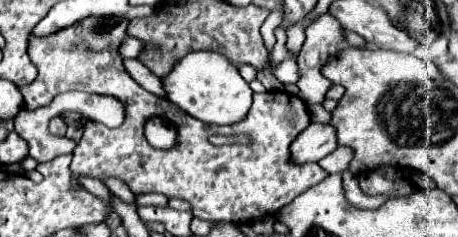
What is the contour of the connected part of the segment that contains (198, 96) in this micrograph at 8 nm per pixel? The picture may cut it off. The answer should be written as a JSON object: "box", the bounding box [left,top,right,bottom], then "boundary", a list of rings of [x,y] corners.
{"box":[162,51,252,125],"boundary":[[[194,51],[186,55],[182,61],[178,61],[172,73],[162,81],[166,85],[168,101],[172,101],[182,111],[190,113],[192,117],[204,123],[216,123],[216,125],[238,123],[248,115],[252,105],[250,85],[242,79],[238,69],[226,57],[222,57],[222,53]]]}

